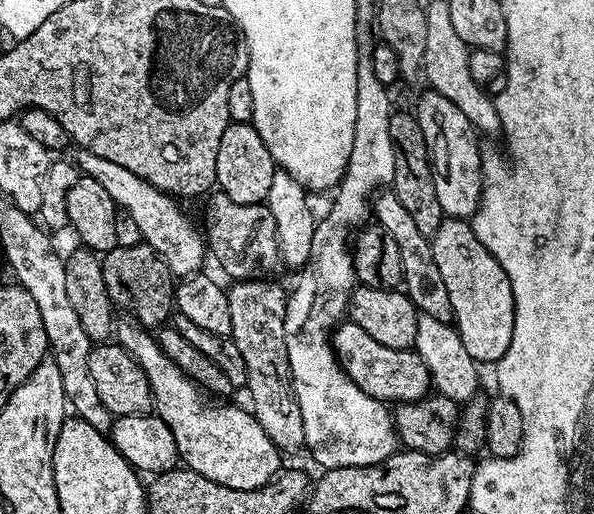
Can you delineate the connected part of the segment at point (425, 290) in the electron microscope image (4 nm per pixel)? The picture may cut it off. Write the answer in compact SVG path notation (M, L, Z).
M380 191L375 194L374 217L383 229L390 231L394 243L398 243L398 255L402 255L402 275L404 276L402 289L414 303L417 314L425 313L430 315L430 319L451 322L453 318L449 292L446 291L445 281L442 280L441 272L438 271L434 261L431 240L424 237L422 231L418 231L414 219L410 219L410 211L406 211L406 207L398 203L395 192Z

